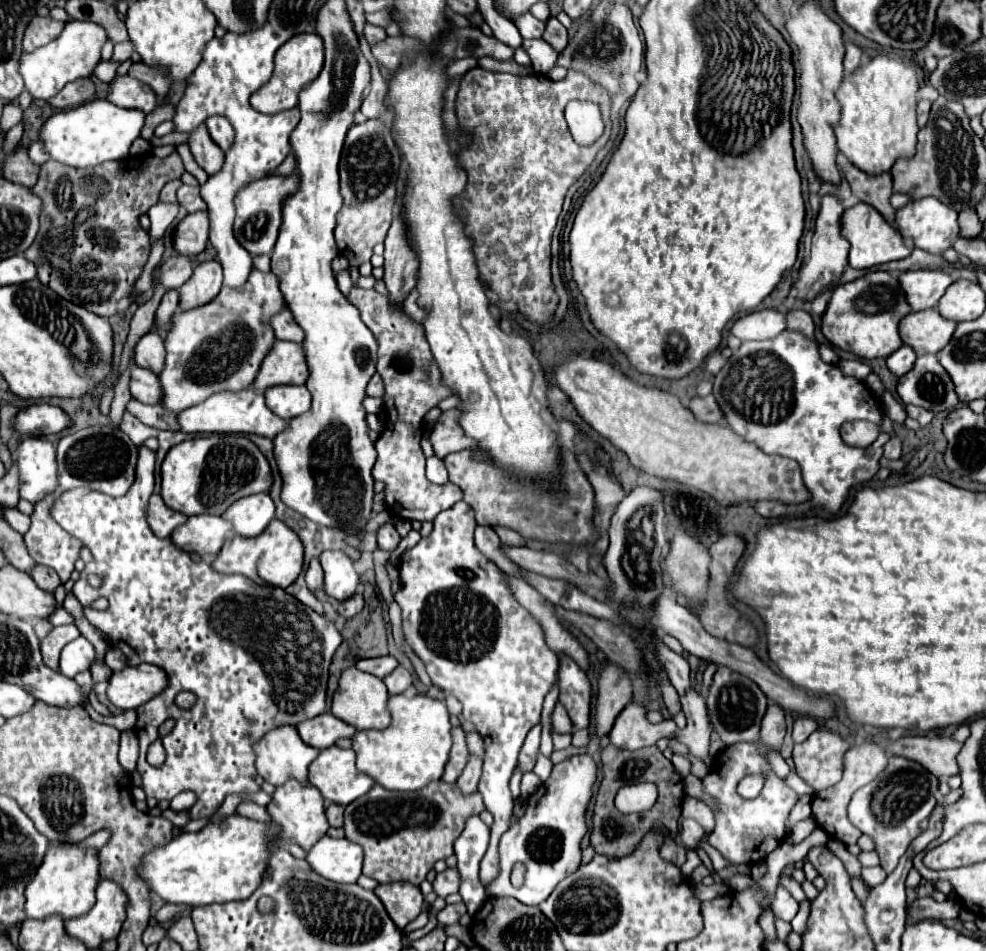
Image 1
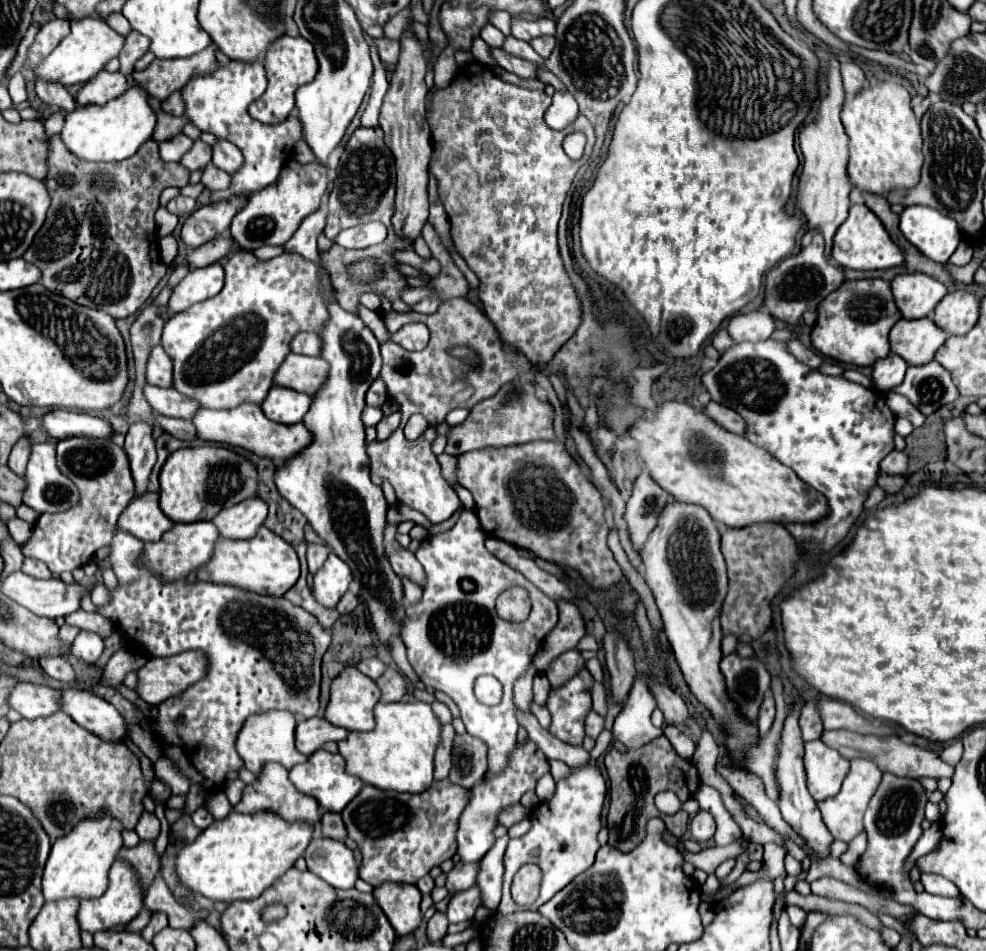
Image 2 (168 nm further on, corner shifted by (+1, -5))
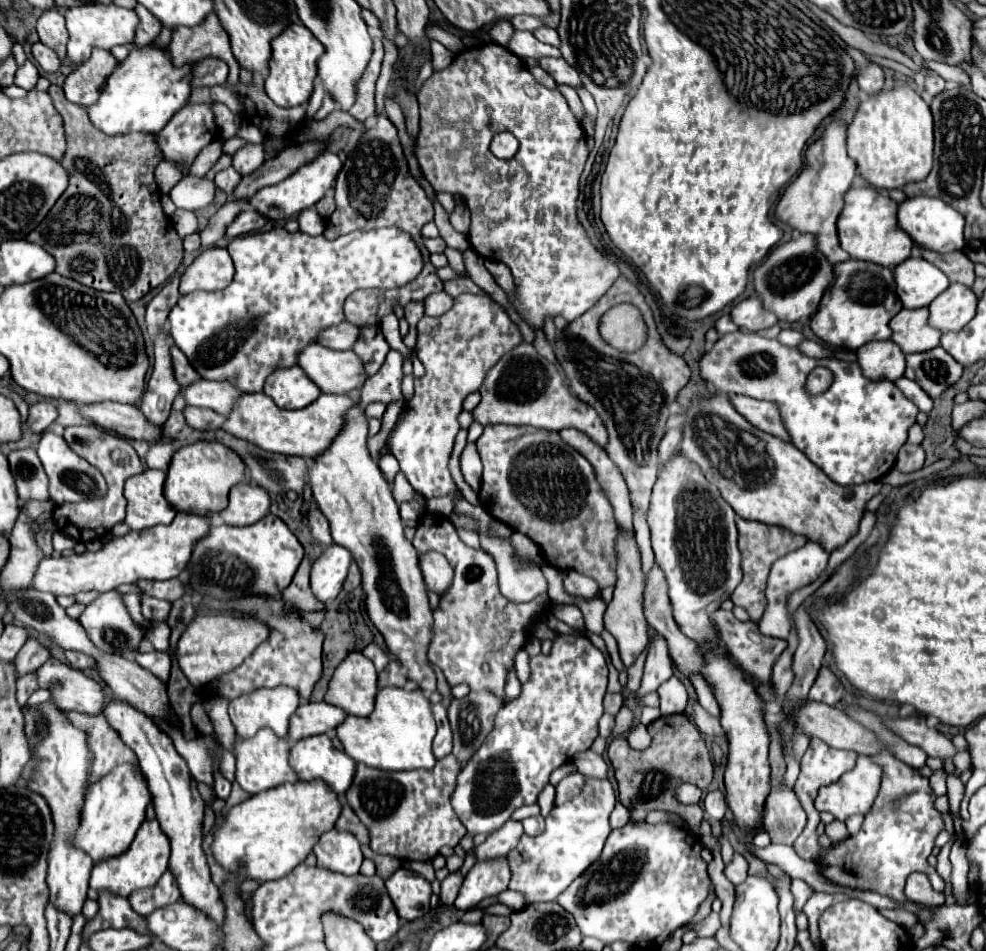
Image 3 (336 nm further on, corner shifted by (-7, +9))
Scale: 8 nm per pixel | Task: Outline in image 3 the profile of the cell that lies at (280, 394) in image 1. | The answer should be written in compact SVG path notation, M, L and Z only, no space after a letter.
M293 365L277 369L267 377L265 395L281 409L303 409L313 403L321 391L299 365Z

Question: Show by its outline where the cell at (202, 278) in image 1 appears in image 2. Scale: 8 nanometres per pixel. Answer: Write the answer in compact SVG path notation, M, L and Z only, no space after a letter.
M219 263L207 265L203 269L193 269L173 289L175 293L169 299L169 309L173 313L181 313L195 303L215 297L221 289L223 289L223 267Z

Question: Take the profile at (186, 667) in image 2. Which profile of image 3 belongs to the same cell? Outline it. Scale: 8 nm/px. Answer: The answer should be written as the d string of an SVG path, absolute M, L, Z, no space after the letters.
M197 615L187 629L181 633L177 645L177 661L191 681L191 685L201 687L207 685L211 679L233 671L241 665L263 641L269 639L269 625L261 623L259 619L243 619L231 615Z

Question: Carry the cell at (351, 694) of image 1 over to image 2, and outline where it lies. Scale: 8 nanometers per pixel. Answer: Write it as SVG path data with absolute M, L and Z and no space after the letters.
M347 667L331 683L331 701L325 709L325 719L347 731L371 731L375 727L373 707L379 703L379 699L381 699L381 691L377 683L367 675L363 675L361 671L357 671L355 667Z

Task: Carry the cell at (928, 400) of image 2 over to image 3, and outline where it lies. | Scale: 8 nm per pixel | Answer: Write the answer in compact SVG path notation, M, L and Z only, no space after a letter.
M943 347L907 355L905 361L907 361L905 377L919 383L919 387L931 399L939 397L963 373L963 365L959 365Z

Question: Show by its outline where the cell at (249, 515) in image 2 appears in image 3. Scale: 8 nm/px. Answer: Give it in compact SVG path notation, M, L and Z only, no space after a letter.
M239 483L229 493L229 505L219 513L225 523L245 527L257 523L269 511L269 493L257 485Z

